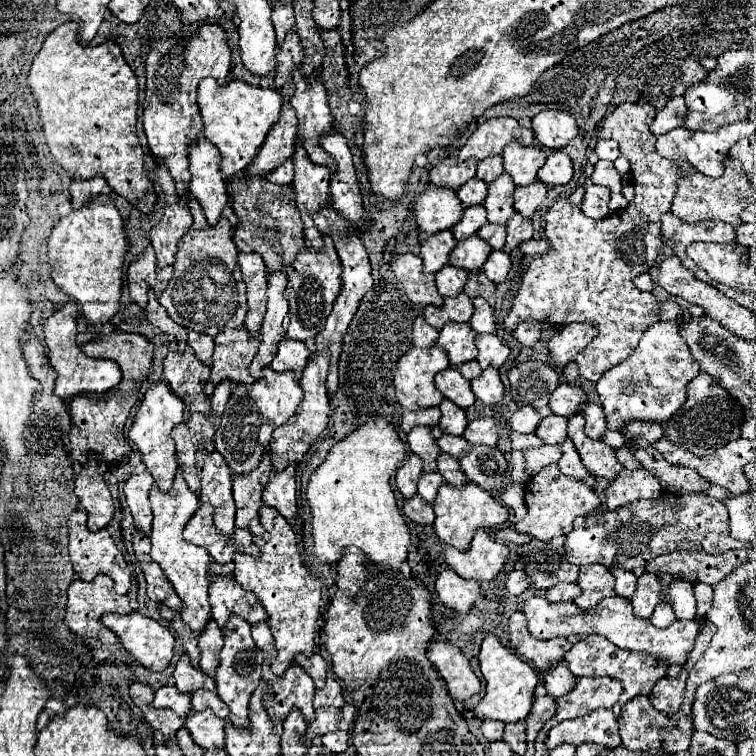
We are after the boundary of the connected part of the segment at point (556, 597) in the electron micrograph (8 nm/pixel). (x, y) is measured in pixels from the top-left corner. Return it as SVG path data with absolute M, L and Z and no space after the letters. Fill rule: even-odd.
M567 583L567 585L555 585L551 587L551 591L547 591L547 599L551 603L559 603L559 601L573 601L575 597L579 597L581 589L577 583Z

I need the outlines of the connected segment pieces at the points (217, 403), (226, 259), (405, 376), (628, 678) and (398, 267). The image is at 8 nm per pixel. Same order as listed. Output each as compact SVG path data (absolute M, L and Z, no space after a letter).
M223 381L223 385L217 385L213 395L209 397L211 407L225 407L225 403L227 403L227 399L231 395L231 389L233 389L233 385L229 381Z
M189 201L189 211L193 215L193 225L185 233L177 261L173 265L173 277L169 279L167 289L159 297L159 303L167 309L169 317L197 333L219 335L223 329L243 329L243 319L247 313L245 283L237 263L237 247L231 239L229 219L221 219L215 227L207 225L205 213L199 201Z
M437 345L431 349L409 349L399 359L395 371L397 401L409 411L437 407L445 397L435 387L435 375L447 367L447 353Z
M587 635L585 641L575 643L567 653L565 659L569 663L569 669L575 677L601 677L609 675L621 681L623 693L621 693L621 705L631 701L637 695L647 695L653 685L667 675L669 663L655 657L655 655L645 655L645 653L635 653L635 651L623 651L615 647L611 641L607 641L601 635Z
M413 253L399 255L393 263L393 273L403 283L407 297L419 305L443 305L443 297L437 291L435 275L421 271L421 259Z

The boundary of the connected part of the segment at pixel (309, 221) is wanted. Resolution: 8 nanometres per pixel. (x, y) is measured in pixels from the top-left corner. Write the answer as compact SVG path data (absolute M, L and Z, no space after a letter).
M297 141L295 145L295 191L297 191L297 207L301 211L303 223L305 223L305 239L309 241L309 247L315 251L323 249L321 233L317 231L313 223L313 215L321 211L323 207L331 205L329 195L329 179L331 171L327 167L311 163L305 149Z

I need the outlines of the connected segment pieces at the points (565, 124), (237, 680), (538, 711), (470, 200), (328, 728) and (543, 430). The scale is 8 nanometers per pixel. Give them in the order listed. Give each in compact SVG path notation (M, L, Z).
M559 109L537 113L533 117L533 127L533 133L539 139L539 143L549 149L565 147L579 133L575 119L569 113L561 113Z
M231 617L225 629L225 645L221 649L221 665L215 675L217 693L231 709L229 723L241 729L249 729L249 699L257 685L261 683L261 661L263 653L257 649L257 645L251 639L251 627L245 621L239 621L239 617Z
M537 697L533 711L527 717L527 747L535 745L537 733L543 729L543 725L557 713L557 703L553 697Z
M471 179L467 181L463 187L459 187L457 191L457 197L461 199L463 207L471 207L471 205L481 205L483 199L487 195L487 183L483 181L477 181L477 179Z
M335 707L317 709L315 711L315 721L309 723L309 727L307 727L305 735L303 735L305 745L309 745L311 739L317 737L317 735L325 735L325 733L337 731L337 719L339 719L339 709L335 709Z
M549 415L539 423L539 429L535 431L537 437L541 437L547 445L557 445L567 439L567 417Z

